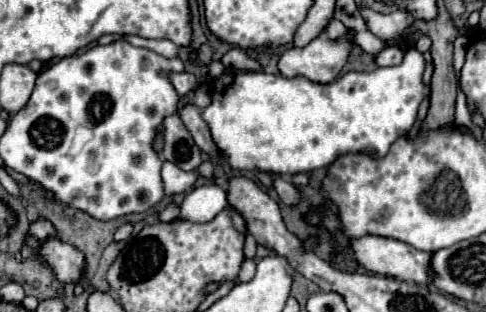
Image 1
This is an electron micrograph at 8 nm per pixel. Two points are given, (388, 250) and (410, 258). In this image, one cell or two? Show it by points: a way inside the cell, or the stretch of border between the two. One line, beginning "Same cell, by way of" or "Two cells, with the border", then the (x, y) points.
Same cell, by way of (398, 261)

